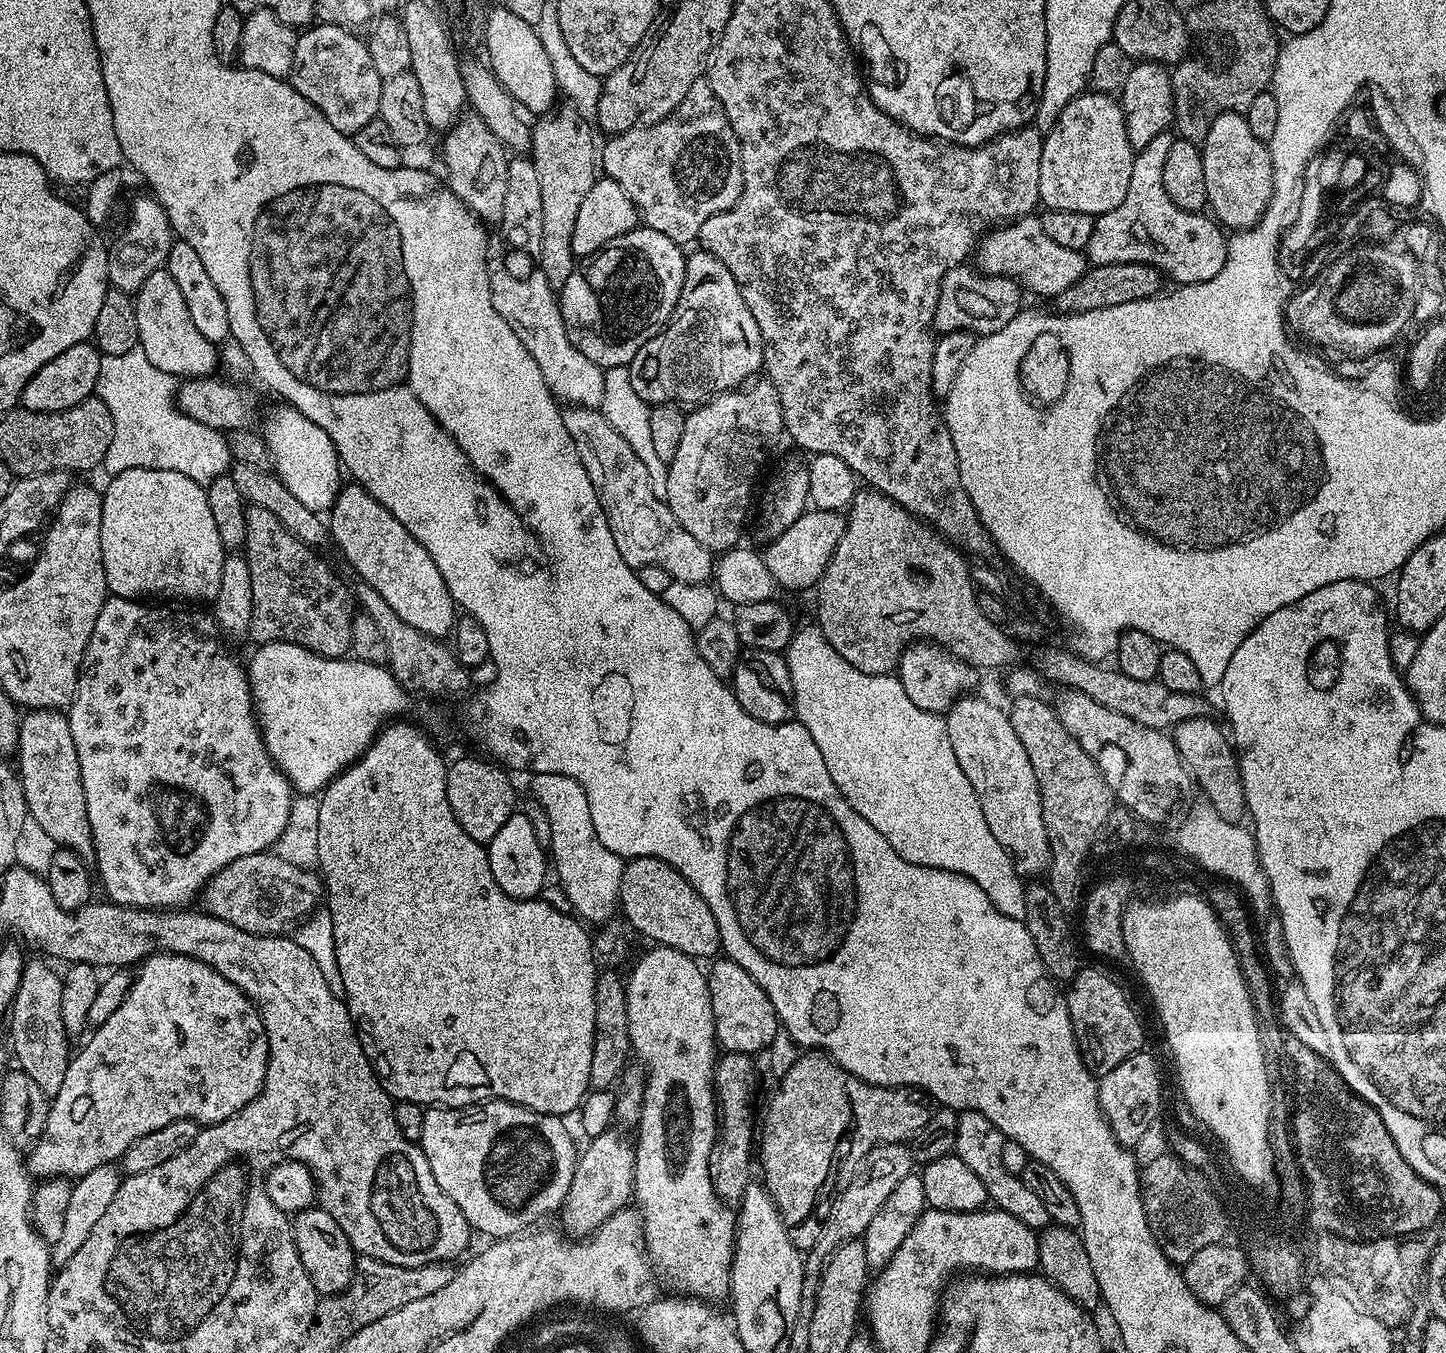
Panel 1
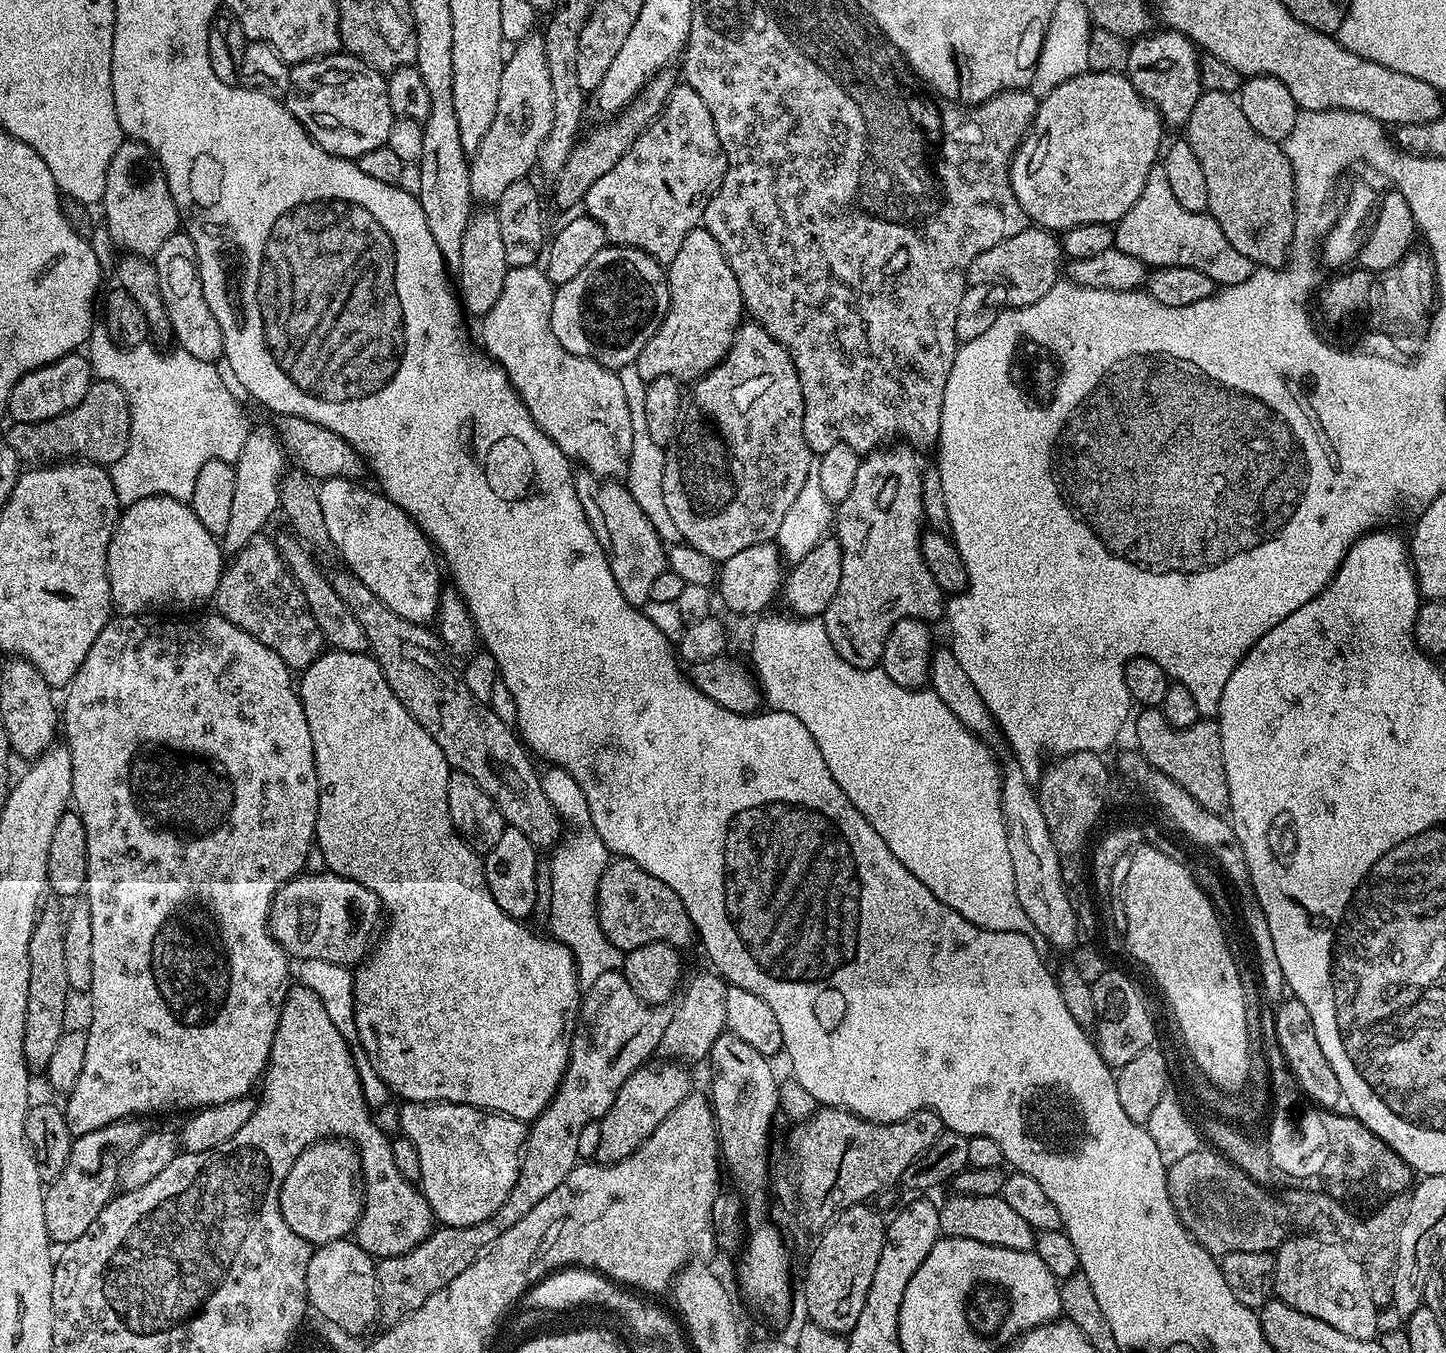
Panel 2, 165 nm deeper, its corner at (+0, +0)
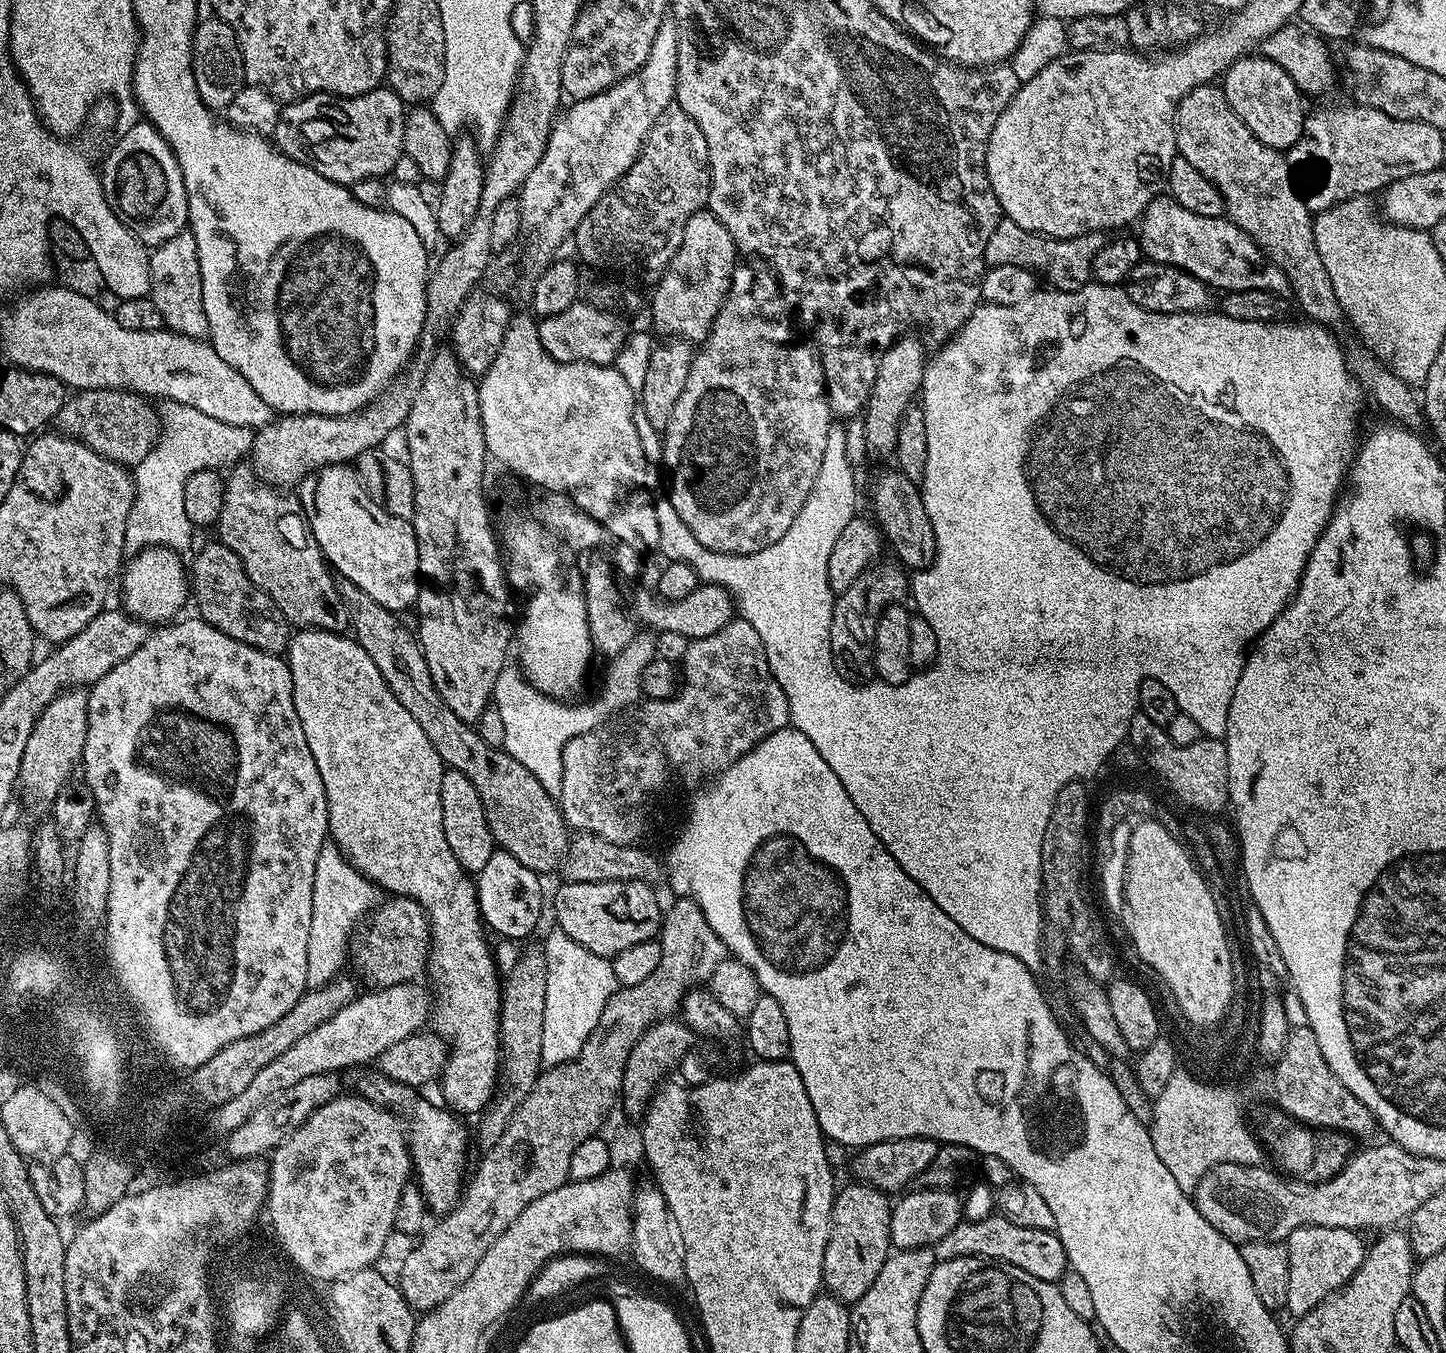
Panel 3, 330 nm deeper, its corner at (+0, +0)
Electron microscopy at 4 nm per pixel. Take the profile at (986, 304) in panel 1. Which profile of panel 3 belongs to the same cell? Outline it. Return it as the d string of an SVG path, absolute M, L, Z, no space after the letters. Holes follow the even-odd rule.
M1001 218L994 226L994 234L986 242L984 262L988 268L994 266L1022 266L1036 273L1037 277L1049 280L1057 292L1073 292L1092 280L1094 254L1102 250L1106 239L1103 232L1087 232L1069 240L1056 240L1053 236L1040 236L1030 230L1022 230L1013 220Z

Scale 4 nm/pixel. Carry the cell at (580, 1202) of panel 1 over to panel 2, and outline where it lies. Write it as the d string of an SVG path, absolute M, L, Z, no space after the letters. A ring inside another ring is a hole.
M680 1062L645 1063L644 1067L634 1070L626 1082L622 1082L622 1090L618 1090L618 1098L614 1098L614 1106L606 1110L606 1114L598 1123L602 1142L598 1142L595 1159L601 1164L616 1164L622 1158L634 1154L658 1126L662 1126L662 1118L682 1102L689 1092L693 1091L692 1076L685 1065Z

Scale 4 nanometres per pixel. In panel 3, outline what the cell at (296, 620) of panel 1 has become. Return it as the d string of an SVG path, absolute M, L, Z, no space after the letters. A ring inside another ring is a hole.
M219 542L208 544L196 557L190 560L190 596L196 600L199 619L210 626L222 630L222 634L230 634L230 638L238 638L238 642L246 642L246 646L254 646L263 652L275 656L287 653L288 643L294 635L293 625L278 610L278 606L246 574L238 554Z

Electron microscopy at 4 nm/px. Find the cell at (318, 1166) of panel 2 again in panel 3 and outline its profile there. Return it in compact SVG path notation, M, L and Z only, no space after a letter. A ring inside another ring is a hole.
M341 1094L335 1100L326 1102L298 1130L294 1130L270 1153L268 1164L268 1198L266 1201L266 1216L272 1219L272 1228L276 1231L275 1239L282 1249L283 1255L294 1265L297 1264L312 1280L328 1280L335 1282L343 1276L354 1274L363 1268L375 1265L376 1259L382 1254L382 1246L386 1238L394 1231L394 1210L398 1210L398 1198L402 1198L402 1190L413 1179L414 1169L412 1167L412 1155L408 1152L408 1137L405 1125L397 1113L381 1106L375 1100L366 1100L363 1095L347 1096Z

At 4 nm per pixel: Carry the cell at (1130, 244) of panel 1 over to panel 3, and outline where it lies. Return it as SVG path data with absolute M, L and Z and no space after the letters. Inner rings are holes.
M1161 194L1146 206L1138 221L1139 228L1140 251L1147 259L1186 270L1209 289L1220 288L1221 293L1266 290L1275 296L1284 296L1289 291L1284 271L1264 257L1247 232L1224 216L1194 214L1186 206L1178 206L1171 195Z

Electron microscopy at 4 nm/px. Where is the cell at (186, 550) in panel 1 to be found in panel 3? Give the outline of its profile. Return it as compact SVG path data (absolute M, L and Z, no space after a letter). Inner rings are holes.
M149 546L143 548L138 555L131 557L122 568L123 611L136 617L137 620L143 620L149 626L156 626L179 617L180 607L190 600L190 576L186 571L185 561L183 564L180 556L179 551L170 548Z

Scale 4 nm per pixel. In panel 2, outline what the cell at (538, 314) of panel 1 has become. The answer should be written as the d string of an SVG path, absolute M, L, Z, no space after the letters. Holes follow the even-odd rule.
M522 266L521 268L509 268L506 274L506 282L502 282L502 294L498 294L498 302L494 302L492 309L482 318L484 329L481 330L480 336L484 339L485 349L483 348L483 351L504 369L504 372L510 378L510 382L516 388L517 394L522 398L526 410L530 410L534 422L567 454L569 460L575 462L581 469L590 471L601 478L623 477L628 470L632 427L630 426L630 406L626 394L622 390L622 382L615 371L604 368L597 360L591 360L578 354L570 354L570 350L566 350L566 346L562 346L558 342L558 338L554 338L554 330L550 326L550 310L553 302L554 285L548 280L548 274L543 267Z

